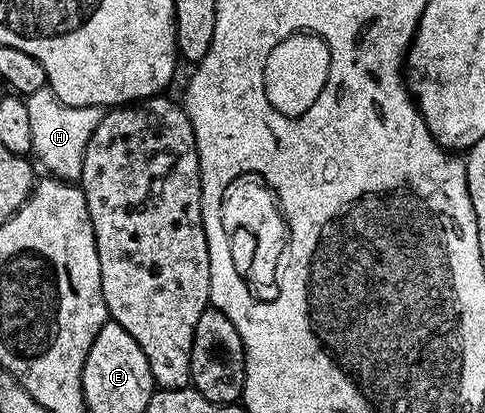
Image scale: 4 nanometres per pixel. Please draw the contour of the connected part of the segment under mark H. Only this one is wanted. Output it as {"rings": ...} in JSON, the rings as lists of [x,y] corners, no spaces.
{"rings":[[[48,87],[25,98],[25,102],[28,107],[28,120],[32,126],[32,153],[33,156],[38,156],[37,164],[42,164],[46,168],[45,172],[49,176],[57,177],[59,181],[81,182],[88,139],[92,139],[92,131],[100,127],[103,106],[65,105]]]}

